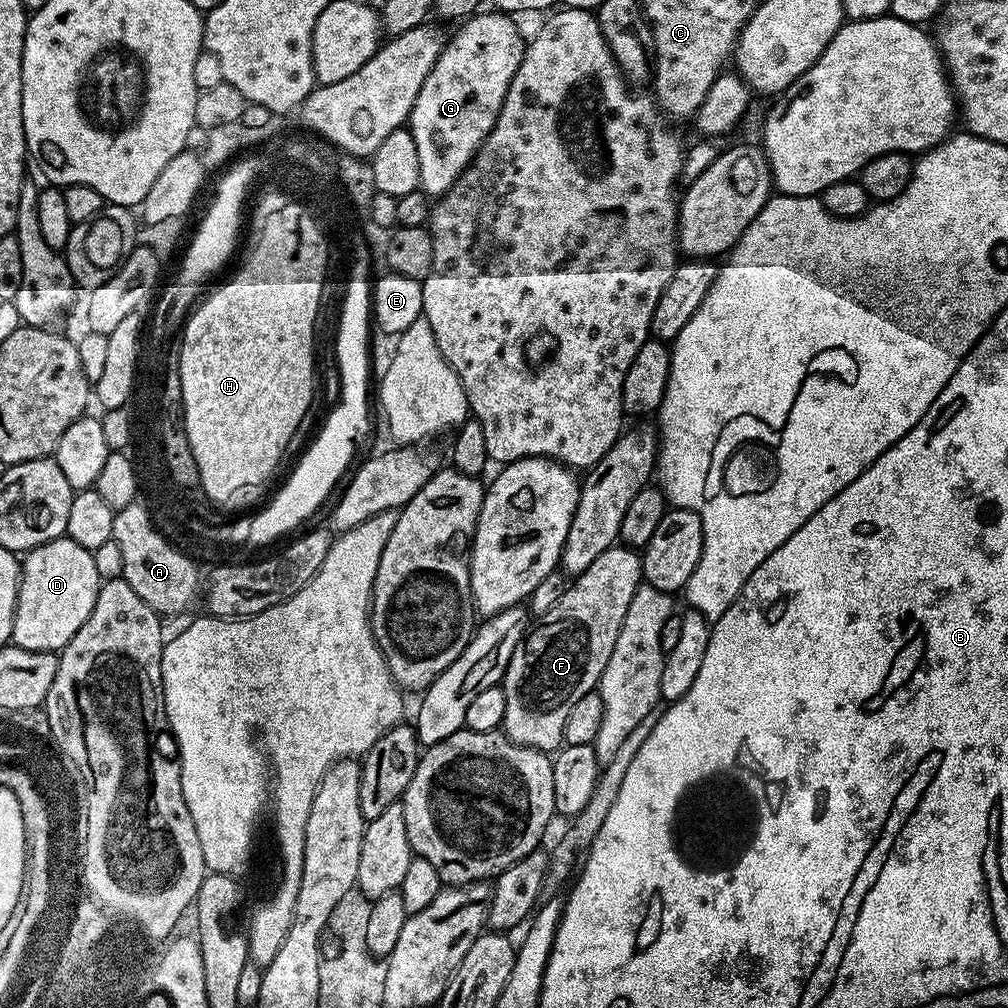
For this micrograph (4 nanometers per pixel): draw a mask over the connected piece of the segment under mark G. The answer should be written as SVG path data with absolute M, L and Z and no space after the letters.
M499 10L491 11L473 14L457 27L461 28L445 43L438 62L434 62L434 70L430 70L412 107L410 131L414 146L418 146L420 188L432 198L439 198L451 190L454 182L476 156L482 142L496 124L500 107L506 98L506 90L524 57L526 40L525 37L520 37L520 32L512 21L515 19Z

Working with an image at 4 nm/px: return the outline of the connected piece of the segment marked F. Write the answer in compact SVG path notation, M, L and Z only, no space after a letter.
M627 546L607 548L602 554L598 554L598 558L594 558L594 562L590 562L581 576L575 577L574 583L566 588L561 600L548 612L547 619L537 623L540 625L536 629L533 627L525 635L514 650L502 681L506 694L502 731L509 740L549 754L555 753L564 744L566 718L570 718L570 710L578 706L579 700L586 698L586 694L593 692L599 685L602 670L606 670L606 662L610 662L614 642L618 642L622 618L626 618L630 598L634 598L641 583L641 553Z

